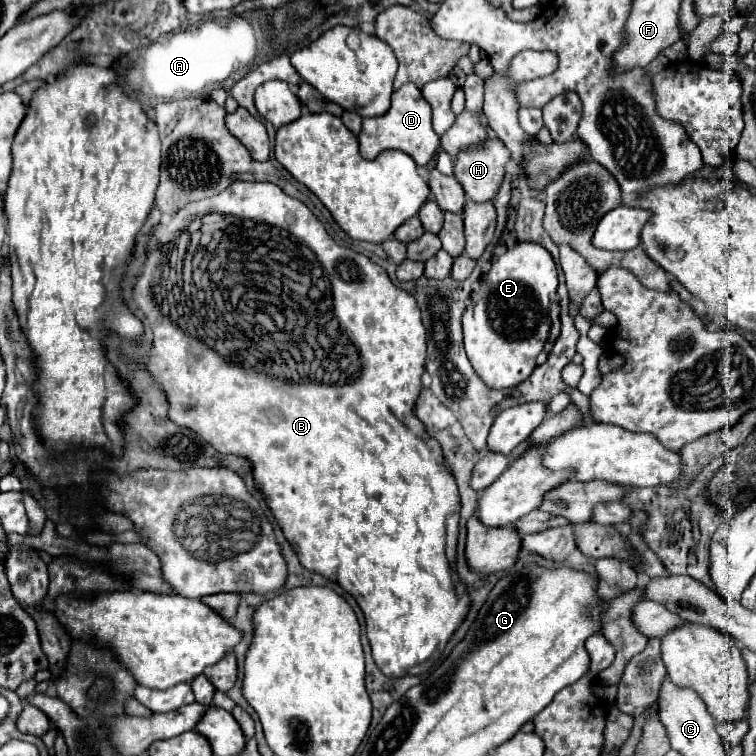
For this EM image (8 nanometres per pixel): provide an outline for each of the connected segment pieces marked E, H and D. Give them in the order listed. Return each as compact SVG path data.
M518 242L512 250L506 250L488 272L488 280L482 286L480 300L470 314L464 312L464 348L468 360L482 382L490 388L514 388L524 382L536 368L536 356L544 348L550 330L550 300L558 288L558 272L554 260L540 244Z
M488 140L484 146L470 146L458 154L454 176L466 190L466 198L474 202L494 200L506 172L510 152L502 140Z
M404 84L400 90L392 94L392 106L384 116L364 118L358 140L360 152L366 160L374 160L384 150L402 150L408 156L412 156L418 166L428 164L440 146L440 136L432 128L432 108L422 98L420 88L416 88L414 84Z

